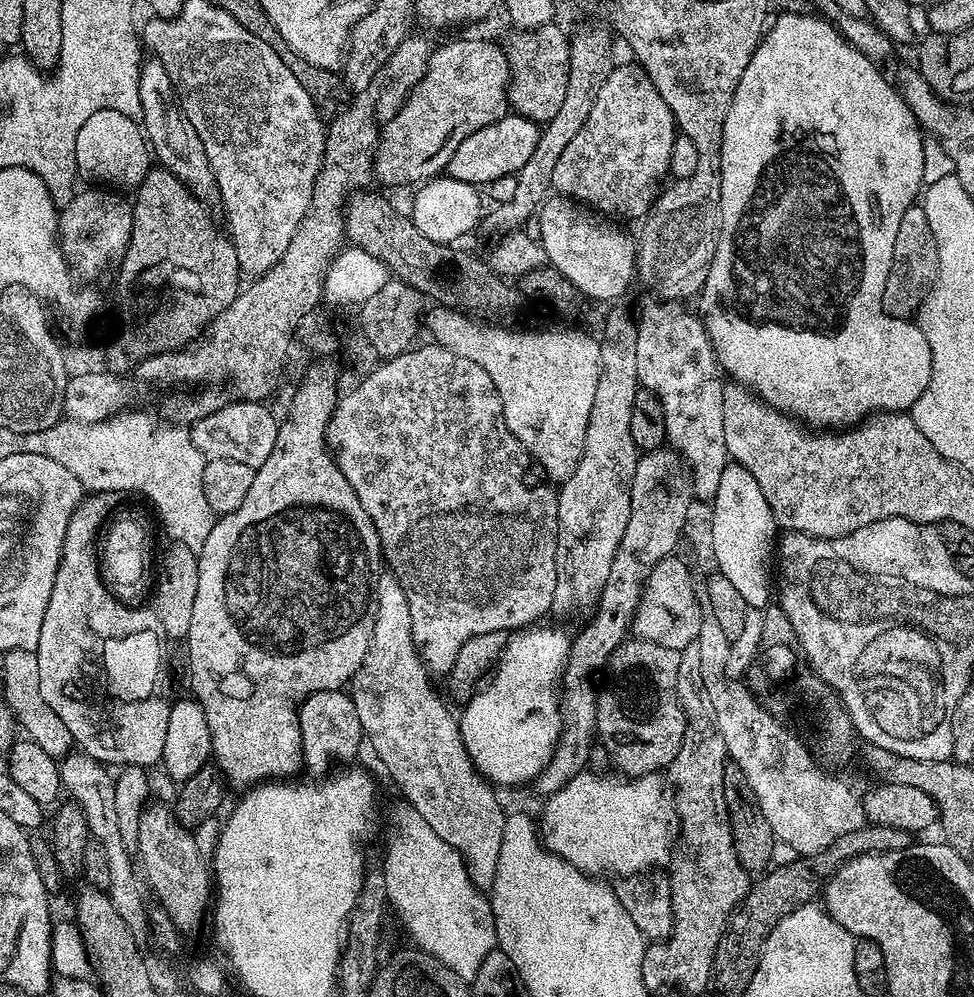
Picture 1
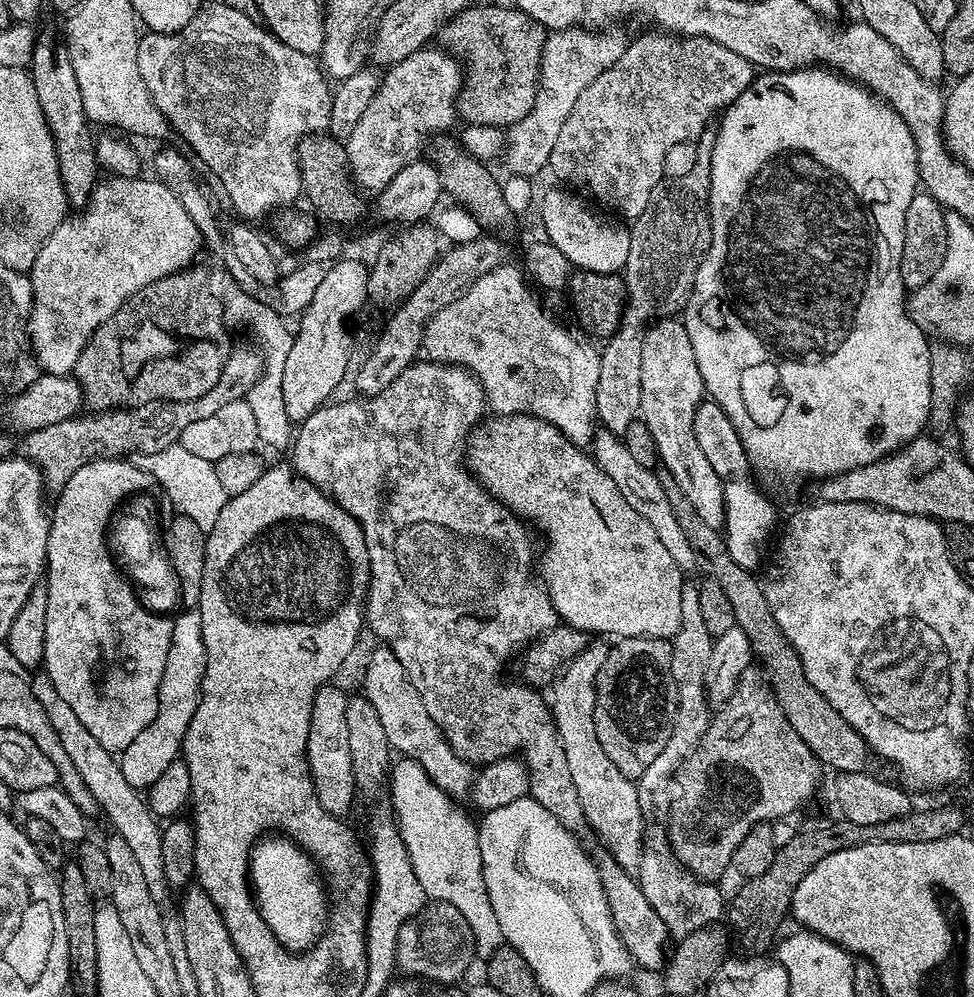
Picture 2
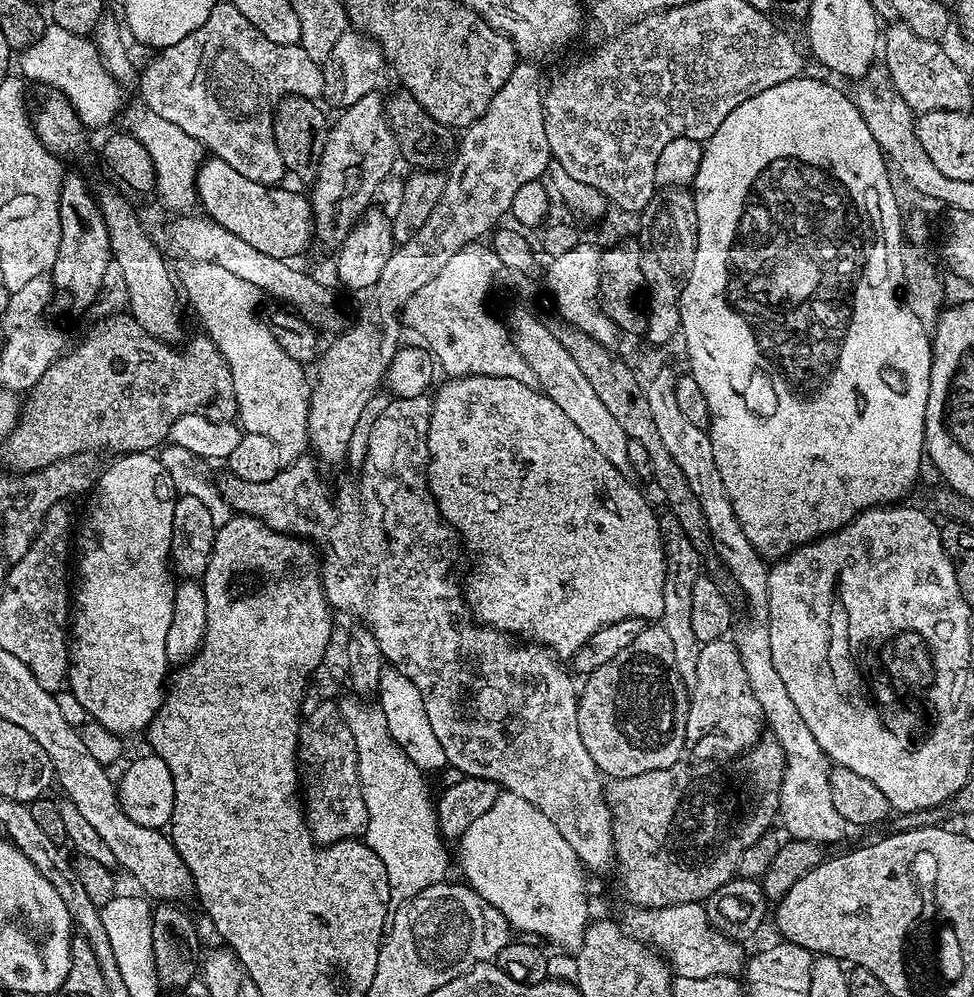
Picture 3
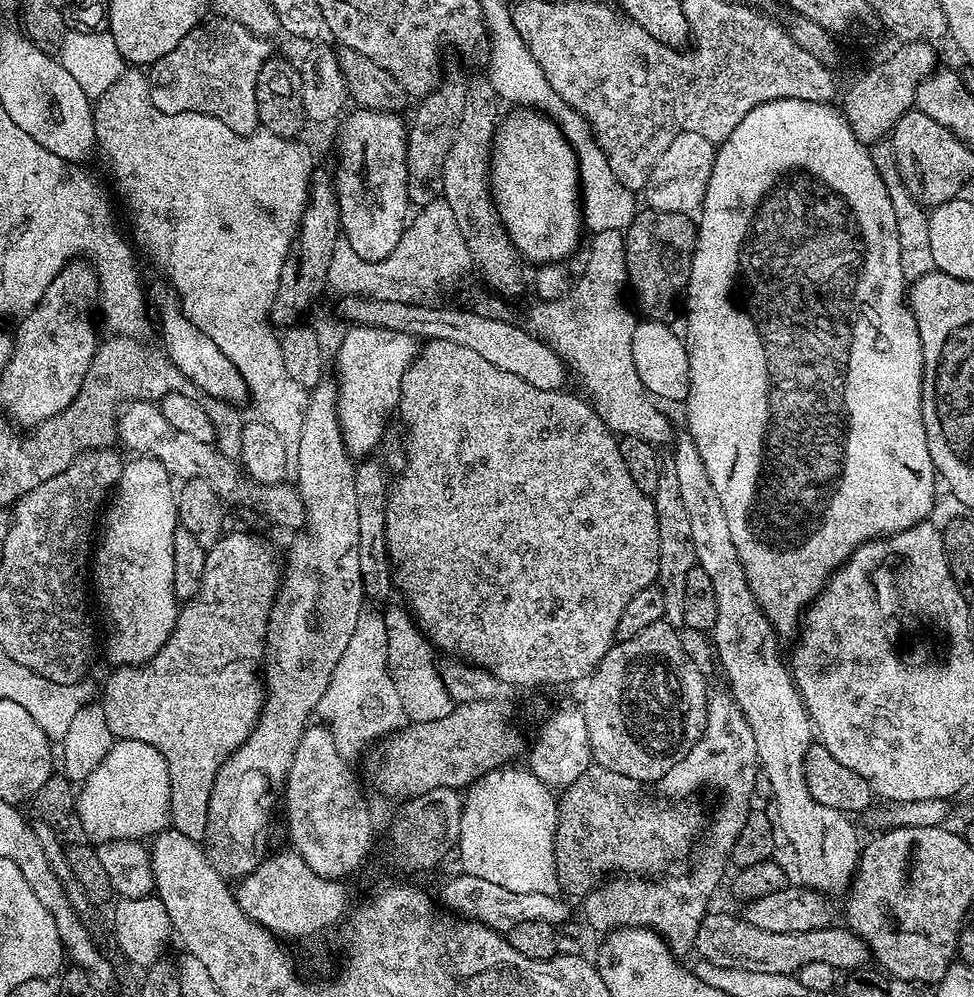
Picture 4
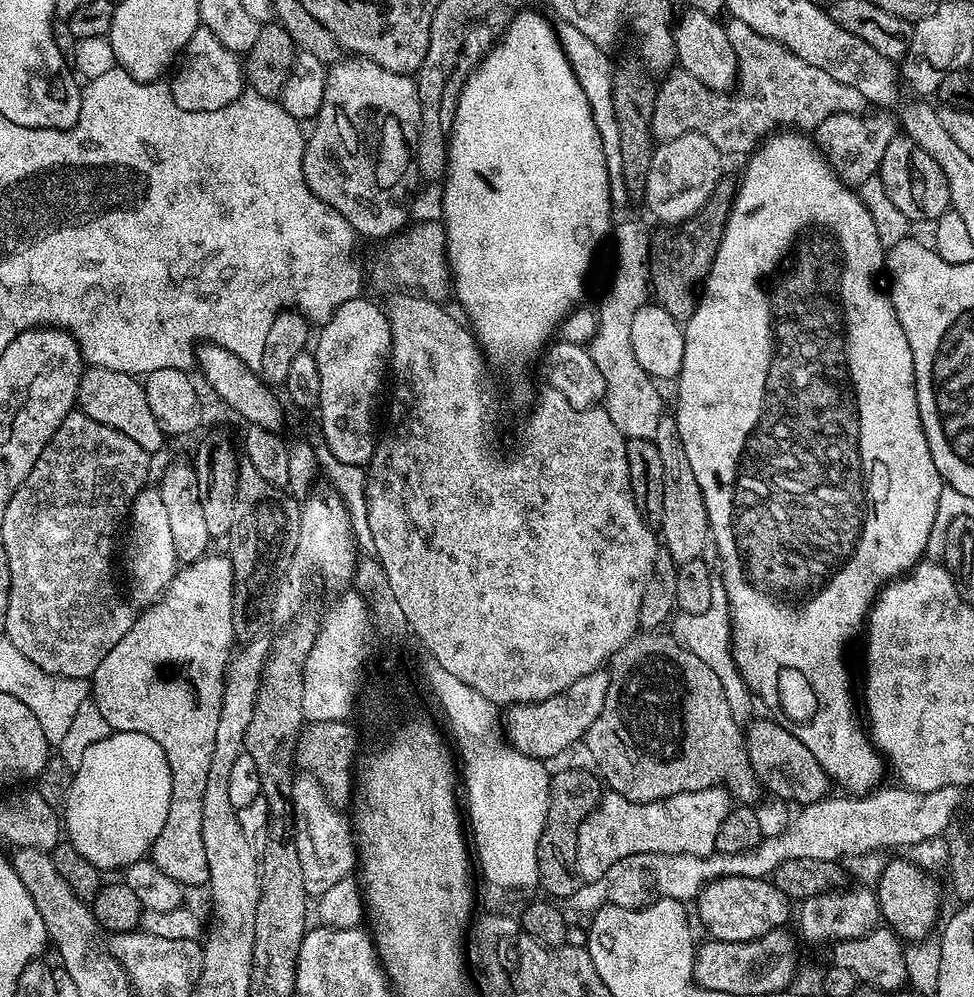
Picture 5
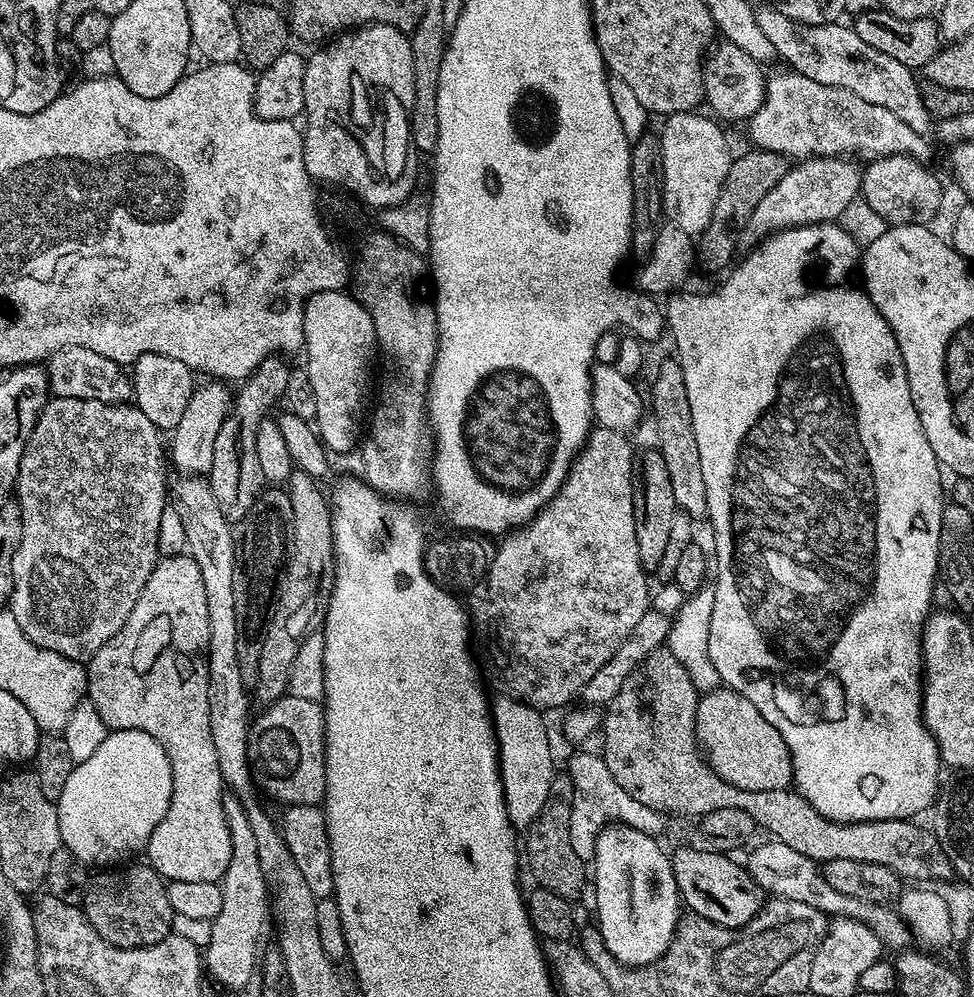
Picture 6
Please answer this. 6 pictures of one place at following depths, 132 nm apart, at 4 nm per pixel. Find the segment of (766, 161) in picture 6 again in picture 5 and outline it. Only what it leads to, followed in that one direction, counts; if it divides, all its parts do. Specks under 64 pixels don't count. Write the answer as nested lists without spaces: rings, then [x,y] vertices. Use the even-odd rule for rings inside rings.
[[[721,178],[714,186],[708,201],[702,206],[702,210],[698,210],[698,214],[686,218],[681,224],[670,224],[661,227],[661,232],[651,233],[648,282],[654,293],[655,303],[661,304],[666,314],[670,314],[670,318],[687,322],[694,314],[698,303],[696,291],[707,280],[708,271],[712,268],[724,227],[728,217],[732,215],[736,186],[735,179]]]

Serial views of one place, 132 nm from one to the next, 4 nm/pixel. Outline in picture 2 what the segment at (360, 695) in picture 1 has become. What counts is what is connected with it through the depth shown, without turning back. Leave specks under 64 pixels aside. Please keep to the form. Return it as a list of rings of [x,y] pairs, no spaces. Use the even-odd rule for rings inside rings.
[[[376,646],[368,656],[368,665],[364,668],[364,688],[362,694],[374,706],[374,711],[382,722],[382,730],[386,730],[389,749],[401,757],[416,760],[430,774],[433,782],[453,798],[467,797],[474,781],[473,765],[467,764],[445,740],[442,730],[430,718],[426,710],[424,698],[414,690],[410,678],[406,678],[406,670],[402,670],[402,662],[394,658],[387,646]]]

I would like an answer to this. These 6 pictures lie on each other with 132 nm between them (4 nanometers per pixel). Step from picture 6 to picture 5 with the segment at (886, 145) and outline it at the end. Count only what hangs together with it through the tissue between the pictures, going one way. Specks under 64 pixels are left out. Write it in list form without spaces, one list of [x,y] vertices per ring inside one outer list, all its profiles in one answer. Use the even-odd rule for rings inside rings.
[[[729,19],[726,27],[736,59],[734,90],[716,92],[698,82],[685,68],[673,67],[661,79],[665,80],[659,81],[656,90],[652,135],[657,141],[673,140],[684,132],[702,132],[722,154],[729,152],[743,157],[777,126],[788,130],[815,130],[830,114],[860,114],[869,107],[868,100],[862,98],[854,86],[846,86],[846,82],[830,78],[826,70],[802,62],[802,58],[786,46],[758,34],[758,30],[750,30],[746,22]]]

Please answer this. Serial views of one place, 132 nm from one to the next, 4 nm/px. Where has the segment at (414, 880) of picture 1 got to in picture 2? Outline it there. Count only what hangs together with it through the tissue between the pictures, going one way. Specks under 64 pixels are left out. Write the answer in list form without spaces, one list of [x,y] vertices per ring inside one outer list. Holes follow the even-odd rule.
[[[407,758],[397,761],[390,768],[391,811],[408,847],[418,882],[422,882],[425,897],[450,903],[459,910],[472,931],[475,955],[480,958],[493,956],[505,943],[505,938],[502,926],[498,926],[498,914],[494,914],[494,906],[490,906],[490,894],[486,894],[477,825],[472,824],[466,813],[456,809],[457,801],[432,781],[421,764]]]

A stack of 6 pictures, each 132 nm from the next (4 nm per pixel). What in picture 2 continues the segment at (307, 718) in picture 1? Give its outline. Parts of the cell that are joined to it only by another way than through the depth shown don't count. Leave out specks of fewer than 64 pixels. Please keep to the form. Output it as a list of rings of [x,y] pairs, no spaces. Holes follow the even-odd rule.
[[[332,682],[323,684],[318,694],[314,694],[314,706],[310,710],[308,765],[318,802],[322,802],[324,809],[332,816],[344,818],[351,810],[352,803],[358,800],[358,793],[346,726],[346,706],[350,696],[334,685]]]

